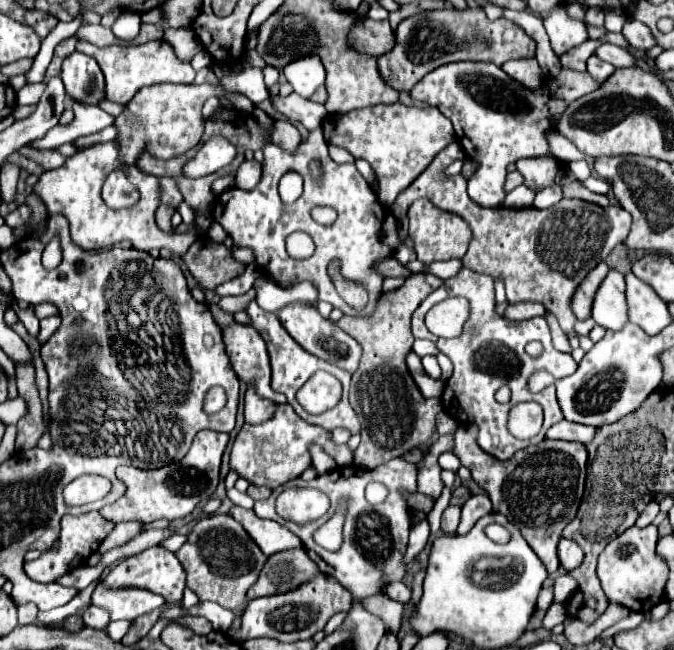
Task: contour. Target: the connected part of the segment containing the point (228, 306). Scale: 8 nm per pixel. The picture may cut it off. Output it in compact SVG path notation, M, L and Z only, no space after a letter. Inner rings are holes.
M253 287L245 293L245 295L241 295L241 297L223 297L223 299L219 299L219 307L221 307L225 313L233 315L233 313L237 313L237 311L245 311L245 309L247 309L247 303L251 303L255 296L256 292Z

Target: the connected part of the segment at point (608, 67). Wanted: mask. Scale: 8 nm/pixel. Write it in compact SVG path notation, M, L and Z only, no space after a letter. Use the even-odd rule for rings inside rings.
M591 55L589 61L587 61L587 71L589 71L597 81L605 81L605 79L615 71L615 67L613 67L613 63L605 63L605 61L601 61L597 55Z

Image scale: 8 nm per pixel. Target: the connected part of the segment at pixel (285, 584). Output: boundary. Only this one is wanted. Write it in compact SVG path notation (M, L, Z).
M291 549L275 553L267 559L257 583L249 589L247 597L265 597L273 593L285 593L315 577L319 567L309 559L303 549Z

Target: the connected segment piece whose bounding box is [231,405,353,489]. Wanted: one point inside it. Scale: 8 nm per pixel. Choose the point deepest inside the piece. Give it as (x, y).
(275, 451)

